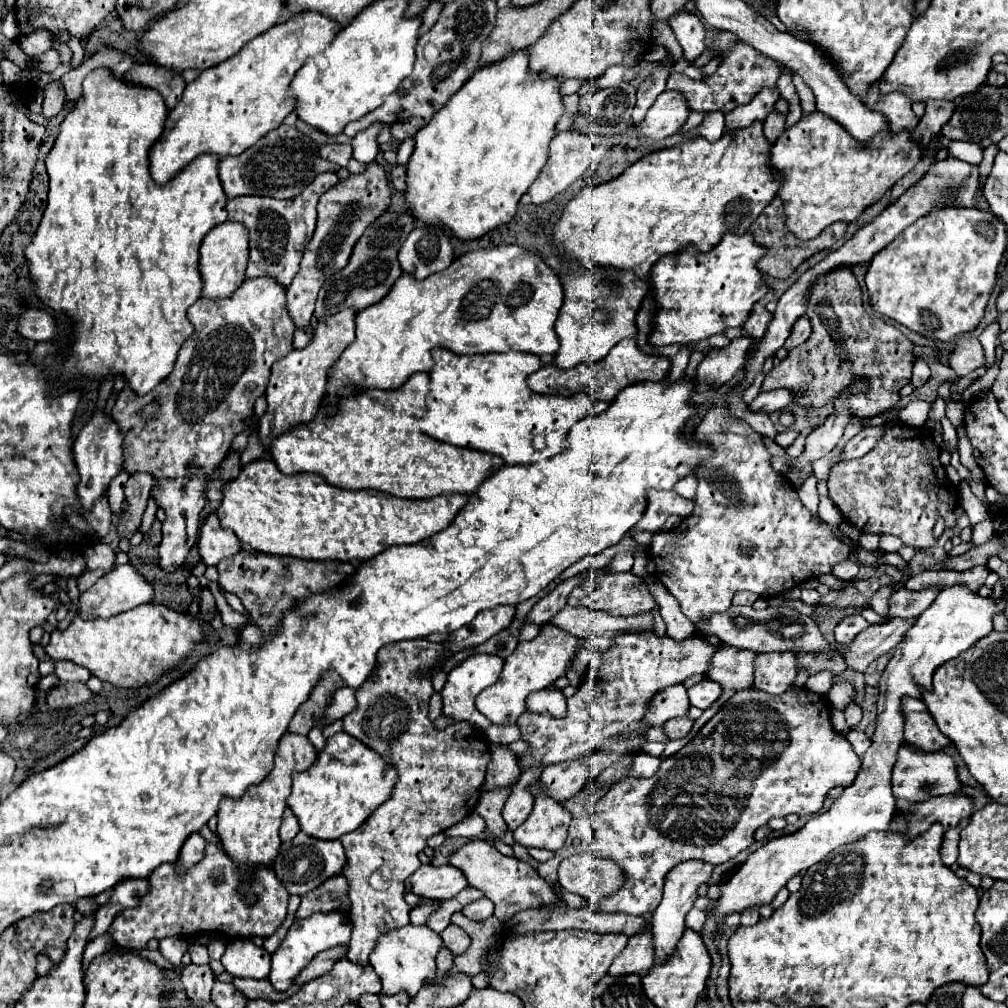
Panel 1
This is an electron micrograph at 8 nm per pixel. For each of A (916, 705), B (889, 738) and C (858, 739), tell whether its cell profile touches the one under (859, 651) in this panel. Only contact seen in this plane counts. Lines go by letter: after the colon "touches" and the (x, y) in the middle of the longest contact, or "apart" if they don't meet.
A: apart
B: touches (905, 632)
C: apart

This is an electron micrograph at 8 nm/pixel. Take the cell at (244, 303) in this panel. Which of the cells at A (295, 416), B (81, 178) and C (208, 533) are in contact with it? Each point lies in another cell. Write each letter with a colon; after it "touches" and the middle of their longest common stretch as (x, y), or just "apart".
A: touches (271, 368)
B: touches (176, 357)
C: touches (198, 532)

